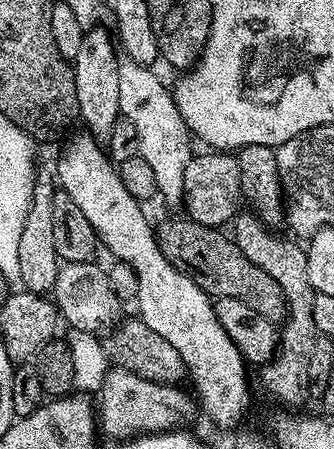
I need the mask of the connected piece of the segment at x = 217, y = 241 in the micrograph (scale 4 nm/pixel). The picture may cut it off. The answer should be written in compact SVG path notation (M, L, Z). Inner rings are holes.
M181 217L181 219L168 219L164 224L155 228L158 249L162 249L162 257L178 269L178 273L184 273L198 285L213 300L222 297L234 297L237 301L243 301L250 305L254 313L262 313L271 323L283 324L288 316L288 302L282 297L282 289L266 269L258 269L254 261L250 261L238 249L236 240L231 234L215 227L198 225L193 219Z

